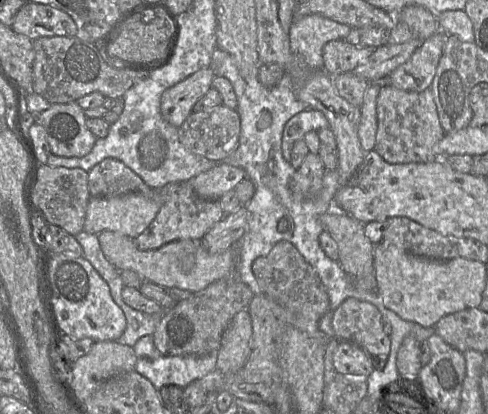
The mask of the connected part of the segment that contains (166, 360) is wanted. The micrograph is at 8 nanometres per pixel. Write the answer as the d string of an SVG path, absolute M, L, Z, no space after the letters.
M151 335L142 337L133 349L137 357L135 372L149 380L158 391L169 385L184 389L217 366L218 350L202 356L165 357L156 349Z

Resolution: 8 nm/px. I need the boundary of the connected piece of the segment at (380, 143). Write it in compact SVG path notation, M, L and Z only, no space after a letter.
M385 84L377 101L377 132L373 151L390 164L429 163L436 159L433 146L445 135L430 87L422 92L406 91Z

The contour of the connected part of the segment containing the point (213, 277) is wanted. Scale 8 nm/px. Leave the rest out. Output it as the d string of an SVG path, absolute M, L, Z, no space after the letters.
M102 231L97 237L104 256L117 270L134 271L143 281L164 288L177 288L196 294L214 282L226 280L233 266L233 249L209 254L200 240L180 240L155 250L142 251L135 245L134 239L118 232Z

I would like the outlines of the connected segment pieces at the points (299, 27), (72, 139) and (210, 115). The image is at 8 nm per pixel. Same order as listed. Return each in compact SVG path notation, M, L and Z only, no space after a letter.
M318 14L295 19L290 28L290 48L315 71L323 70L322 51L326 43L344 40L351 27Z
M76 103L53 104L35 116L46 134L51 153L64 158L88 155L97 137L87 128L84 110Z
M224 105L191 113L179 128L179 138L189 151L217 163L236 151L239 137L240 116Z

